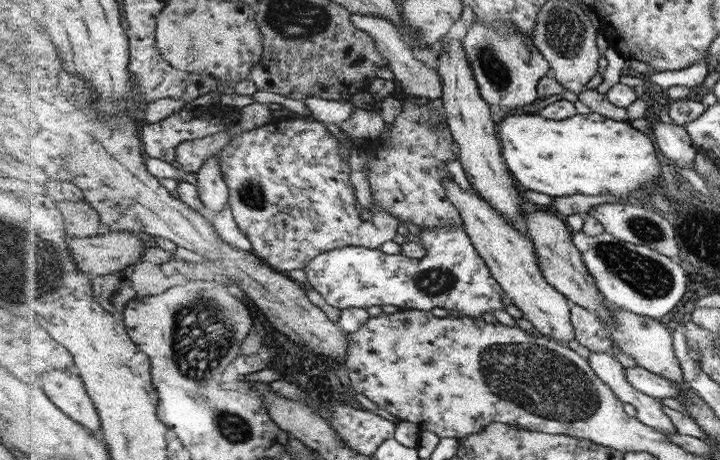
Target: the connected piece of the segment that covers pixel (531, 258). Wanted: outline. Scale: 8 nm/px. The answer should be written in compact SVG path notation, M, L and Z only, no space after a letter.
M448 177L444 182L448 198L461 213L464 229L472 239L473 246L478 250L489 265L492 275L502 286L505 294L511 298L513 305L524 314L524 318L532 323L539 336L550 336L557 343L576 340L571 321L571 310L565 295L558 291L546 278L537 263L536 248L533 241L528 239L518 229L514 228L490 206L486 199L476 190L462 190L460 186Z

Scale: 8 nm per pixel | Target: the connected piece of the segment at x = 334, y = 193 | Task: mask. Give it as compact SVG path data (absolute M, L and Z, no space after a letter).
M273 120L270 123L244 132L244 134L238 134L226 148L222 148L219 152L220 166L223 168L226 182L228 183L231 193L231 202L229 206L233 208L235 219L240 225L241 231L248 235L248 238L253 242L254 252L263 258L266 262L272 265L276 271L287 273L290 270L302 270L310 261L313 260L317 254L325 253L334 249L342 248L345 246L361 246L364 248L379 248L384 242L392 240L396 236L396 228L398 228L398 217L395 217L392 213L389 213L382 208L374 207L372 211L372 217L370 220L362 220L360 218L360 212L362 212L362 206L356 202L356 196L354 196L354 188L352 188L352 182L350 182L350 163L344 160L338 152L338 140L330 132L328 132L324 124L320 122L305 122L304 120Z

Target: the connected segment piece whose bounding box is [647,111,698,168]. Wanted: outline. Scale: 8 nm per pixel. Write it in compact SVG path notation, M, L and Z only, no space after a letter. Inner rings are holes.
M650 111L647 113L647 116L649 117L649 123L651 124L654 134L654 142L656 142L656 146L660 148L660 152L662 152L666 158L682 166L682 168L691 168L690 164L695 160L695 156L698 152L687 131L678 125L660 122L655 112Z

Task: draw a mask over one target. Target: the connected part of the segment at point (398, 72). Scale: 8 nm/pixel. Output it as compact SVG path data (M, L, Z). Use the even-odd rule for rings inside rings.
M352 14L351 18L356 26L366 31L374 40L375 47L382 54L382 58L388 59L388 68L393 73L395 85L402 94L412 97L435 100L442 97L442 81L434 67L420 62L414 58L414 52L409 46L408 40L404 40L395 24L384 17L374 15Z

